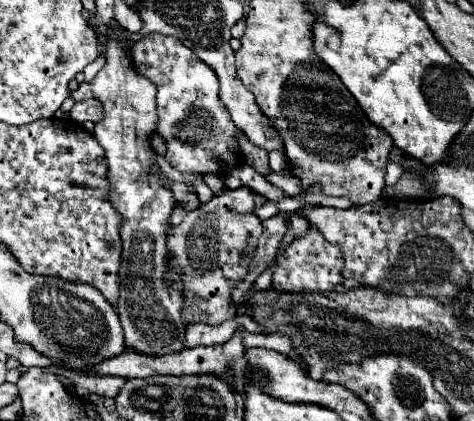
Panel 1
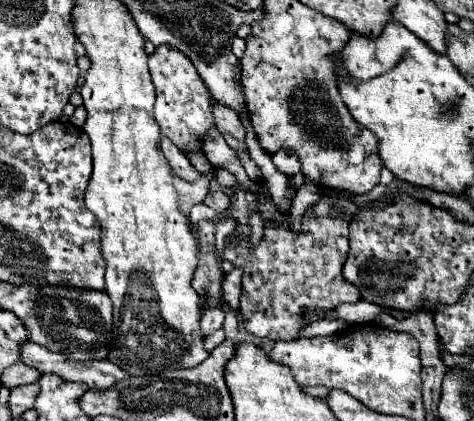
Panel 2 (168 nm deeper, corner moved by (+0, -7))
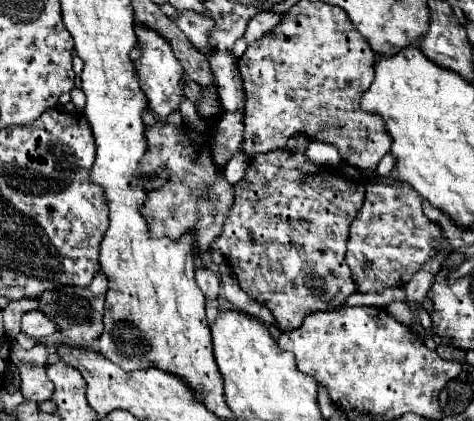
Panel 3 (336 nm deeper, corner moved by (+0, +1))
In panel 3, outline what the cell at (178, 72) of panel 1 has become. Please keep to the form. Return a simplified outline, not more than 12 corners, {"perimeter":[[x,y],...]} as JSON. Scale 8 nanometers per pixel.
{"perimeter":[[136,24],[138,80],[166,120],[180,108],[184,70],[158,32]]}

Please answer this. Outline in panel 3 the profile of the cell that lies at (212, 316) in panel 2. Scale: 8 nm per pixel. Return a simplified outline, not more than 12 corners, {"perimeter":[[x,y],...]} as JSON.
{"perimeter":[[196,270],[196,282],[208,300],[218,298],[220,280],[212,270]]}

